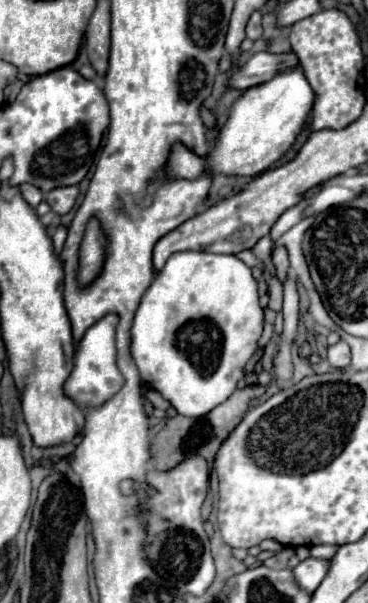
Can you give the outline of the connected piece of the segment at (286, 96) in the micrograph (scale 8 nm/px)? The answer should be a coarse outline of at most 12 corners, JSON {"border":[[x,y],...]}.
{"border":[[301,66],[249,88],[203,160],[169,176],[257,176],[291,148],[315,94]]}

